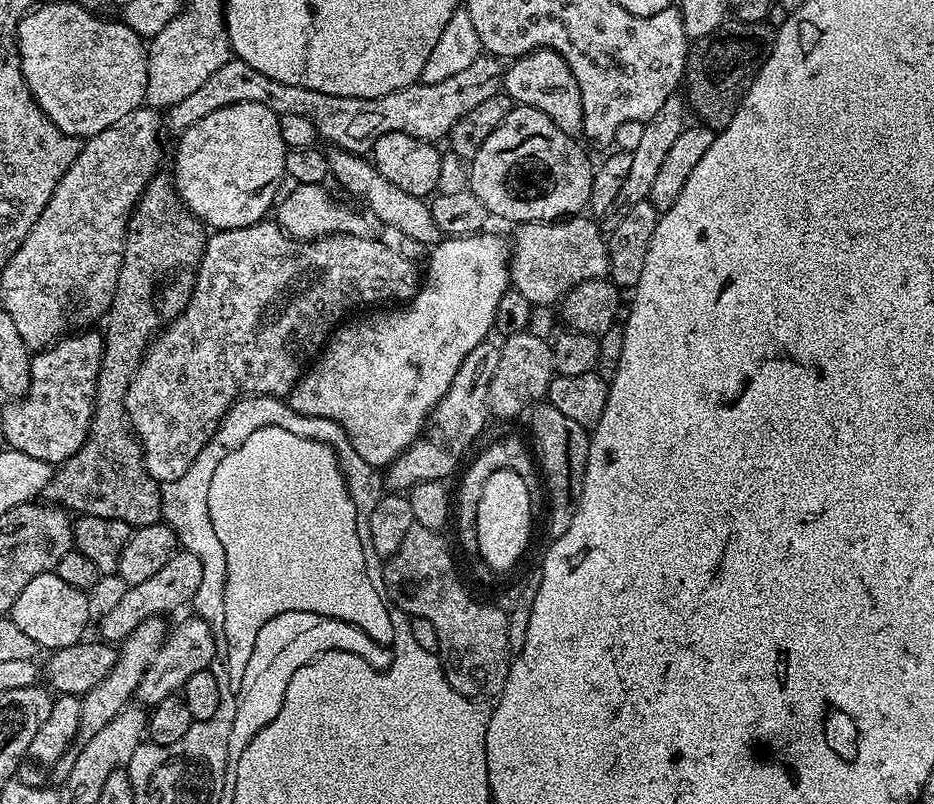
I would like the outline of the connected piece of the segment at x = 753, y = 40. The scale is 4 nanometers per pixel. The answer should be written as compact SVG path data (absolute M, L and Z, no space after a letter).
M725 22L720 25L714 34L706 34L702 39L695 41L689 47L688 61L684 67L683 87L686 91L686 104L689 109L696 111L695 119L706 128L719 130L725 128L734 118L734 114L740 108L744 95L754 82L758 70L768 58L768 51L774 43L774 32L767 23L741 24L739 22Z

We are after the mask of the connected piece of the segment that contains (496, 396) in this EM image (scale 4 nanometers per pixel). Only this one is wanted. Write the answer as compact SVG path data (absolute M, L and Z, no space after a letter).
M527 330L509 335L507 339L500 344L498 370L494 370L494 378L490 382L490 394L488 395L489 413L491 413L495 419L497 416L500 420L512 420L519 414L519 412L526 411L525 413L527 413L533 405L543 401L545 397L547 397L548 387L550 386L553 375L552 345L547 339L535 337L534 334Z

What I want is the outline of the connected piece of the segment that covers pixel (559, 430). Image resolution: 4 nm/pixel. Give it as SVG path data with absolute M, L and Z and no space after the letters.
M547 402L541 403L531 413L531 416L532 440L530 439L530 444L534 449L534 460L538 465L539 475L542 477L542 488L544 484L545 490L548 491L549 537L555 538L566 534L566 530L570 530L570 522L574 518L580 501L588 461L590 432L589 429L578 426L578 422L566 418L566 414L554 410L554 406Z

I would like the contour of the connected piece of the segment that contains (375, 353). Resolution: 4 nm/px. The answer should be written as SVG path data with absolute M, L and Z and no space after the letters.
M491 230L478 232L474 236L453 236L441 239L431 249L426 260L426 266L428 266L428 272L426 268L426 275L423 277L420 291L412 297L407 306L393 307L396 308L393 312L376 310L373 311L376 312L373 316L364 316L361 320L349 319L347 322L341 323L333 331L319 355L315 357L314 363L305 371L295 388L286 397L288 405L298 414L330 418L334 422L338 422L338 426L342 426L342 430L346 430L354 450L365 459L365 462L371 464L377 470L391 464L412 444L416 435L423 428L424 421L427 420L428 415L432 412L432 407L439 402L442 394L446 394L446 390L450 390L450 382L454 382L454 374L458 374L458 366L462 366L462 358L466 358L466 354L470 354L470 350L474 350L474 346L483 344L489 339L488 331L493 331L496 323L496 312L499 310L499 302L510 289L510 244L507 239L504 241L502 237L495 236Z

